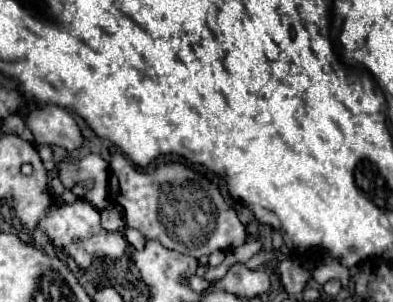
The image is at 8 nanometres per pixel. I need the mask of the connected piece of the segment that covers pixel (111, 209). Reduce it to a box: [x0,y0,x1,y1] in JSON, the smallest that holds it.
[101,206,125,230]

